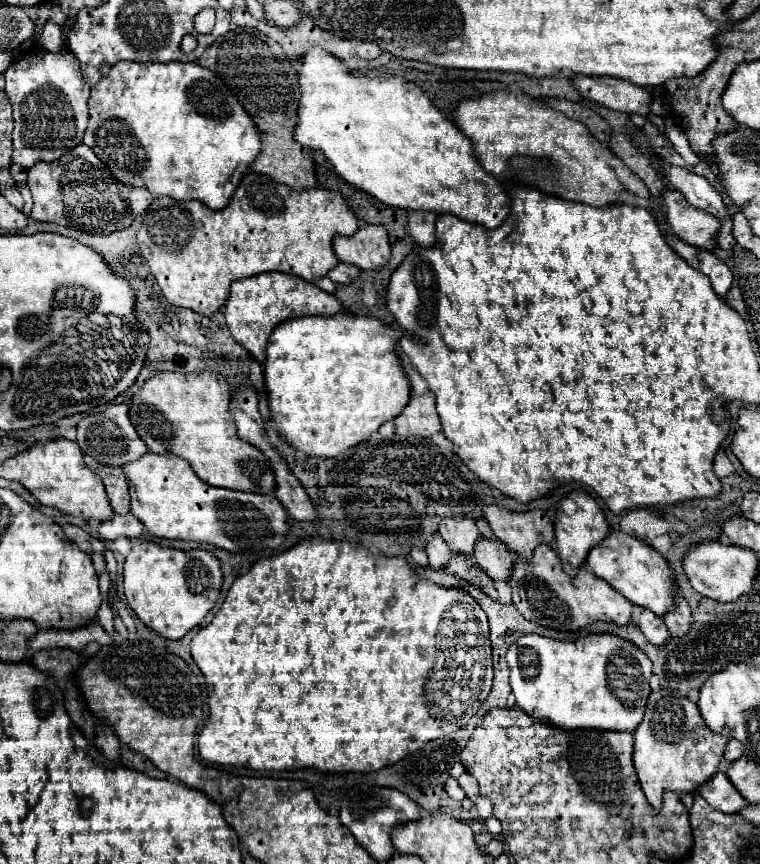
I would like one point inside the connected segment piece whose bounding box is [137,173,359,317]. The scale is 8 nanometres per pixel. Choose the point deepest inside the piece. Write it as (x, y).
(267, 227)

